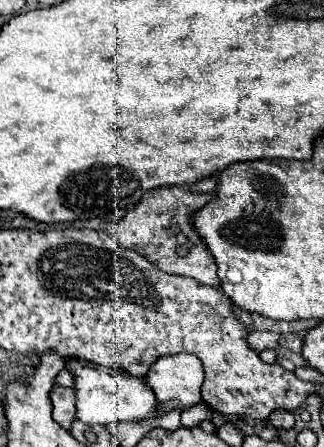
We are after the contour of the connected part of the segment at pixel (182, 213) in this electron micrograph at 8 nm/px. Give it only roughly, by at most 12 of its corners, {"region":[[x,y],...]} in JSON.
{"region":[[158,187],[110,229],[160,271],[218,288],[188,213],[210,193]]}

